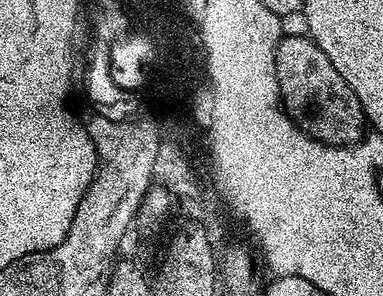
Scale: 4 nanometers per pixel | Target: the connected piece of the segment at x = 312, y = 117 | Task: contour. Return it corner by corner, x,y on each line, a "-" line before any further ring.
285,35
280,43
276,45
276,77
280,87
280,98
284,110
289,118
308,136
320,140
323,144
333,146
356,146
359,145
360,135
366,129
364,111
358,102
358,94
346,86
346,78
334,70
334,62
322,54
322,50
307,35
288,36

